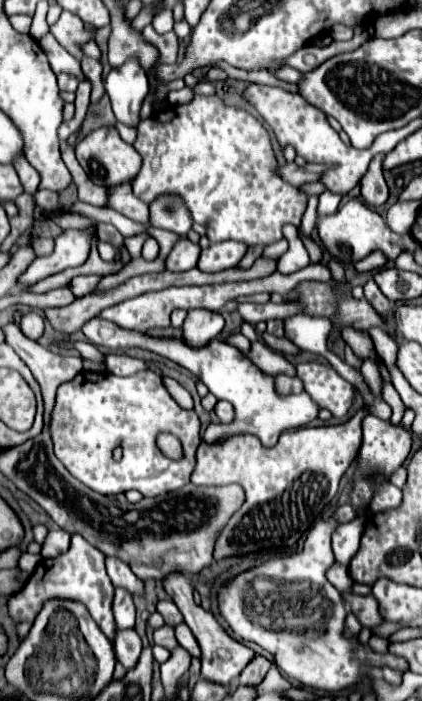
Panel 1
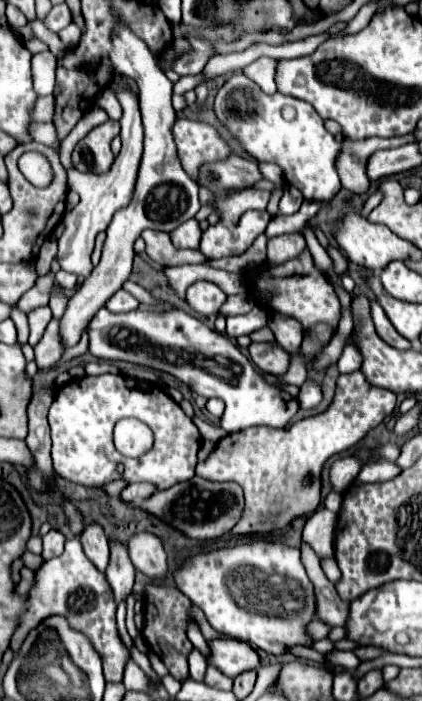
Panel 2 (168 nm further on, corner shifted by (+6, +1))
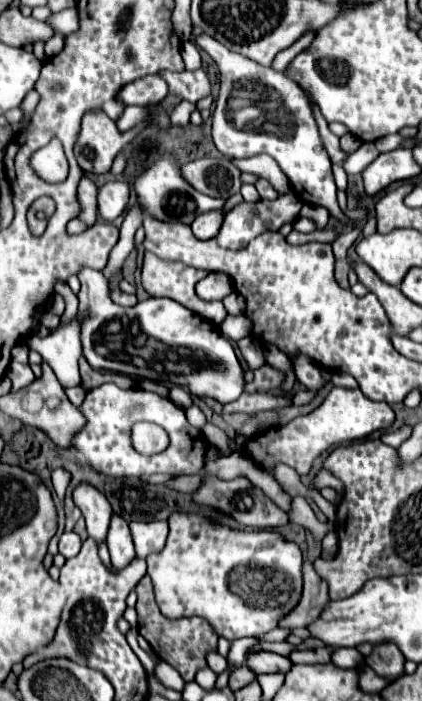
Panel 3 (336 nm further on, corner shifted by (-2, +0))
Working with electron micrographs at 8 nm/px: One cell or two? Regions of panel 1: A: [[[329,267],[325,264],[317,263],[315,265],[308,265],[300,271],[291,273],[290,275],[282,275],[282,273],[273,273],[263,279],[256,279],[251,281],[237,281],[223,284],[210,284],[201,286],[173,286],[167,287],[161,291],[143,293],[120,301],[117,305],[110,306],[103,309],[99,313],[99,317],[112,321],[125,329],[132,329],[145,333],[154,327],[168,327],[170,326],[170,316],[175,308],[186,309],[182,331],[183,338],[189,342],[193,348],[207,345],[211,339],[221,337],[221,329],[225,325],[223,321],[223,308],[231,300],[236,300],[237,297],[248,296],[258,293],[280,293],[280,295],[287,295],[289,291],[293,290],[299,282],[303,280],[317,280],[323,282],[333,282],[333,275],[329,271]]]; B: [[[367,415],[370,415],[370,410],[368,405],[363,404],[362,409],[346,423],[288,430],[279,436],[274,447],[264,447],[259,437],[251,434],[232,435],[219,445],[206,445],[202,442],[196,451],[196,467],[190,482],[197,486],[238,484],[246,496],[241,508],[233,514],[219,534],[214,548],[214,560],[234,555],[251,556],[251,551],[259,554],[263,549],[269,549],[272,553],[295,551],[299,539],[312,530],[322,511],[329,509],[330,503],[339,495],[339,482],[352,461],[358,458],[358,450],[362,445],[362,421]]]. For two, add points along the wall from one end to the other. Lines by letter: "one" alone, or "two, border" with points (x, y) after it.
A: two, border (188, 311), (191, 308), (208, 308), (220, 312)
B: one

